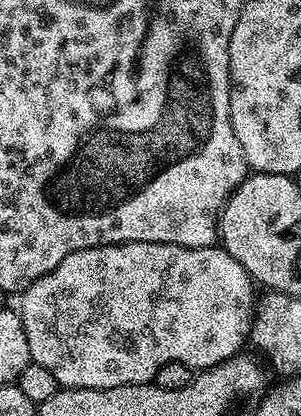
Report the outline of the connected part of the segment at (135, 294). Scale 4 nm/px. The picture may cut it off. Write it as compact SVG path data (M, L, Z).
M112 243L106 247L72 251L67 257L63 257L63 261L59 261L59 265L55 265L51 273L40 275L30 287L25 288L20 296L19 314L27 333L30 360L49 370L58 385L62 388L111 389L119 385L152 383L156 380L159 369L168 363L182 363L194 369L204 369L219 365L238 354L253 330L255 308L259 303L259 295L253 292L253 287L255 288L255 280L247 273L247 269L243 269L243 265L239 265L239 261L235 261L235 257L228 255L220 245L180 247L170 243Z

